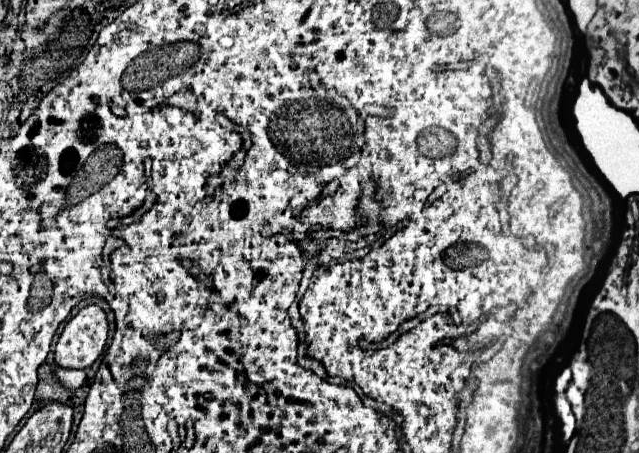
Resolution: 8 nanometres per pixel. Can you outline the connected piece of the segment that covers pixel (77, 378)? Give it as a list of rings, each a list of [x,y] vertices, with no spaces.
[[[55,365],[55,375],[57,375],[57,379],[65,385],[65,387],[69,387],[69,389],[75,389],[75,387],[81,387],[83,385],[83,381],[85,381],[85,371],[81,371],[81,369],[63,369],[63,367],[57,367]]]

